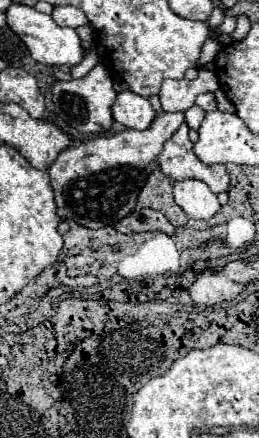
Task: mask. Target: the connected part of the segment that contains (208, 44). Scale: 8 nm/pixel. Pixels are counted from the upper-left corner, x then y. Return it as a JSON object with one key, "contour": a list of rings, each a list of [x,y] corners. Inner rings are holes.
{"contour":[[[207,39],[202,47],[200,57],[196,63],[196,66],[202,66],[204,64],[213,62],[221,50],[221,46],[213,41],[212,39]]]}

